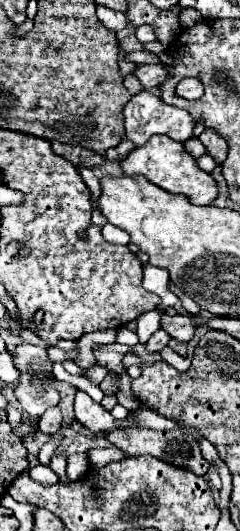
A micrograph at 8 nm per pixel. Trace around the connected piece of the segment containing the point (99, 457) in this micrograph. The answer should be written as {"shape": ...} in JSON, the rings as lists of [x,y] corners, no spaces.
{"shape":[[[111,447],[111,449],[89,449],[87,451],[87,459],[89,459],[89,463],[93,465],[93,467],[105,467],[105,465],[109,465],[109,463],[113,463],[113,461],[121,461],[125,455],[121,453],[121,449],[115,449],[115,447]]]}

